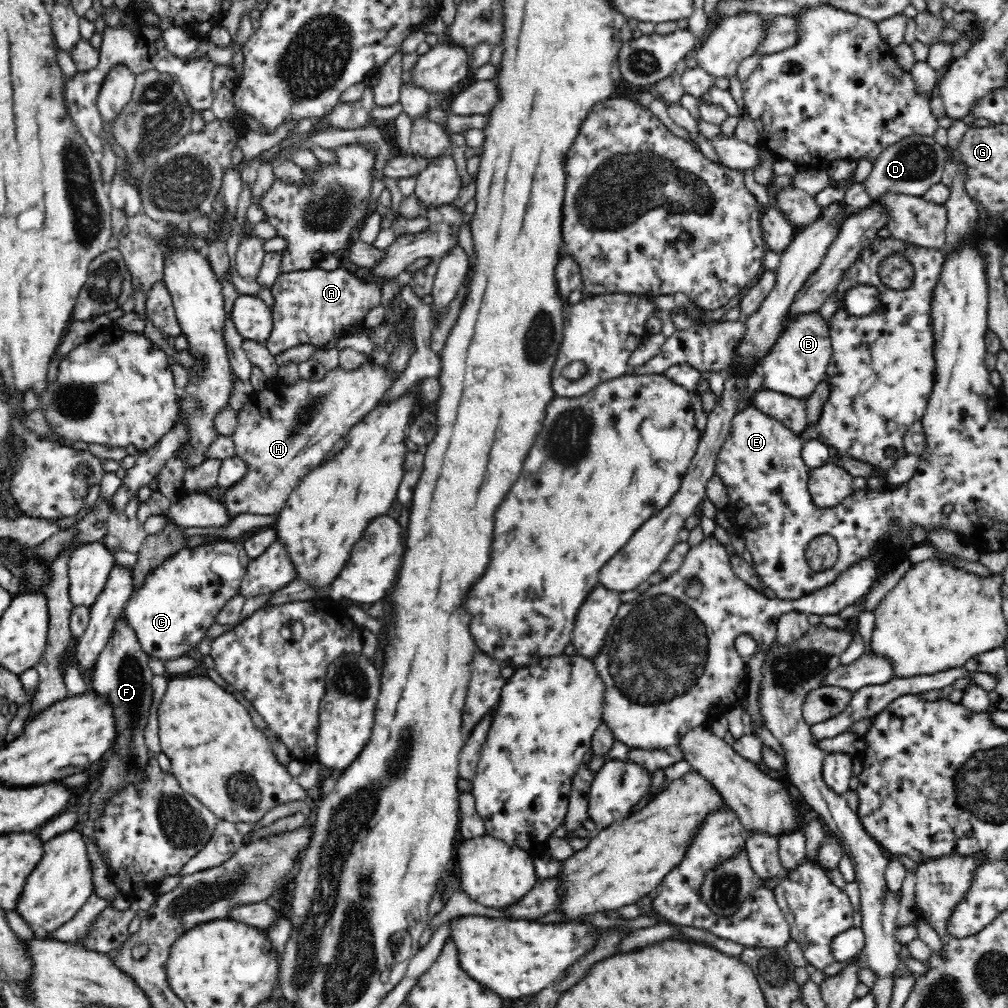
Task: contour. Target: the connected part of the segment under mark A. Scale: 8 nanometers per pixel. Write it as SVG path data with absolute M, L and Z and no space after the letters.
M316 266L314 269L282 273L271 291L275 301L272 308L275 324L272 335L265 345L274 355L300 345L326 347L343 337L354 336L356 332L363 329L366 314L381 306L382 294L376 279L358 276L354 270L350 270L350 267L344 268L344 266L339 266L336 270L321 270Z

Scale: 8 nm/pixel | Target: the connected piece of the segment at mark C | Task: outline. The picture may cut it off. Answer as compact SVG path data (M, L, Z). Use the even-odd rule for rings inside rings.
M222 539L216 542L209 540L194 548L181 548L162 564L156 565L132 593L123 610L123 620L133 629L142 652L152 658L158 658L161 662L178 660L192 652L204 639L208 628L216 622L216 616L228 600L240 593L250 559L243 546L233 540Z

